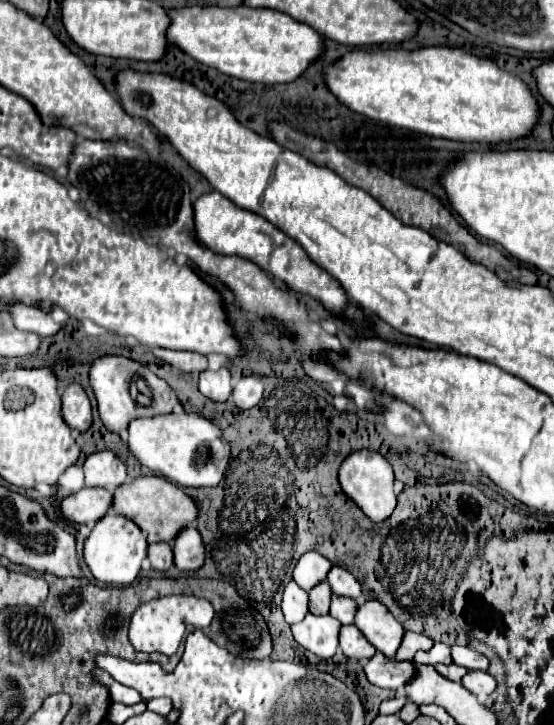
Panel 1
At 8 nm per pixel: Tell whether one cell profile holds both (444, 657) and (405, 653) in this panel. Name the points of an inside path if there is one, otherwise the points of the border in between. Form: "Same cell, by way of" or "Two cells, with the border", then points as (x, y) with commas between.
Two cells, with the border (413, 662), (414, 655), (419, 650), (427, 651), (428, 649), (431, 649), (434, 646), (435, 642)

